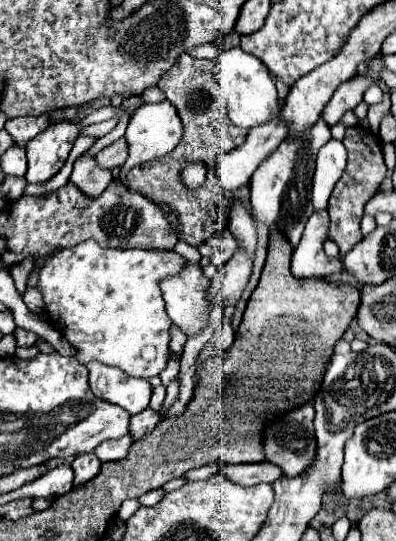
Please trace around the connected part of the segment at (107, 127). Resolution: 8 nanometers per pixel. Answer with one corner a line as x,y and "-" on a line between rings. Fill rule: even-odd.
107,120
107,122
99,122
99,124
91,124
87,128
81,130
81,136
91,136
91,138
101,138
107,132
111,132
111,128
115,128
115,120

